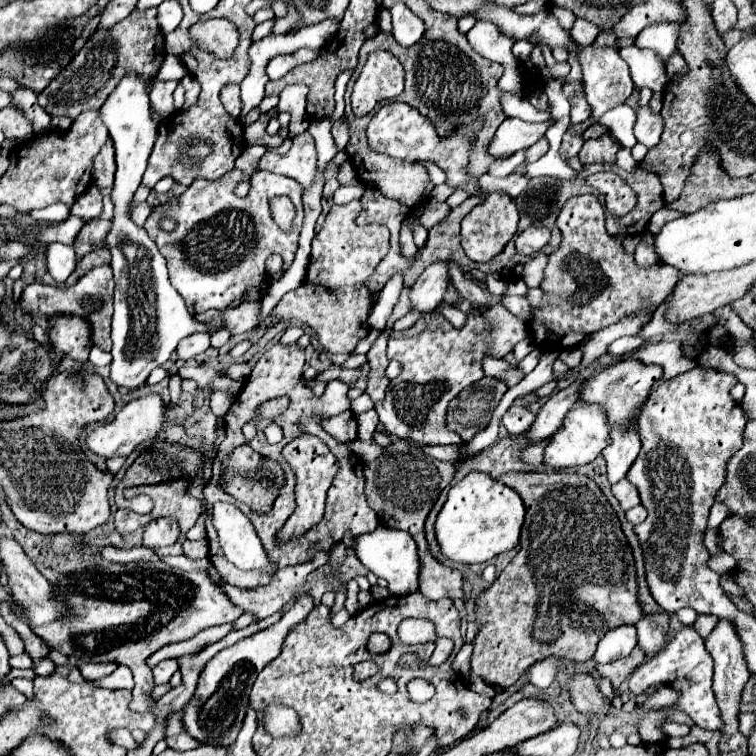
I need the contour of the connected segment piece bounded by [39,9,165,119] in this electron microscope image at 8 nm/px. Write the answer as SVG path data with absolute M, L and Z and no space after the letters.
M135 9L127 19L115 23L111 29L97 29L85 47L75 55L73 63L53 79L53 83L39 93L39 105L49 115L67 115L75 119L87 109L101 109L111 91L119 85L121 75L135 73L143 79L153 79L165 59L165 37L157 25L157 9Z

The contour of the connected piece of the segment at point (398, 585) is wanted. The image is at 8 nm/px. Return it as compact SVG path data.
M377 527L371 533L357 535L351 539L351 549L355 551L357 559L367 567L367 571L375 573L377 577L385 579L389 585L391 595L409 595L417 591L417 569L419 569L419 557L417 557L417 545L413 537L405 531L389 529L389 527Z

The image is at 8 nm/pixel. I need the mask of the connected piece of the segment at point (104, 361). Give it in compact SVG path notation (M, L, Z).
M93 347L93 349L91 349L91 355L89 355L89 363L95 365L95 367L109 365L109 363L111 363L111 353L105 353L105 351L101 351L99 347Z

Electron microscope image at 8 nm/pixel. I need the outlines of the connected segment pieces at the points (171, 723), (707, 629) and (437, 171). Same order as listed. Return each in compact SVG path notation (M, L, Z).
M173 713L167 717L167 725L165 725L165 735L179 735L183 733L185 727L181 723L181 713Z
M699 615L697 619L695 619L695 623L693 623L693 627L699 631L699 635L705 639L711 631L713 631L713 627L717 625L717 617L715 615Z
M424 161L422 162L427 169L429 178L431 182L436 186L446 181L446 175L443 170L441 170L435 163L431 161Z

